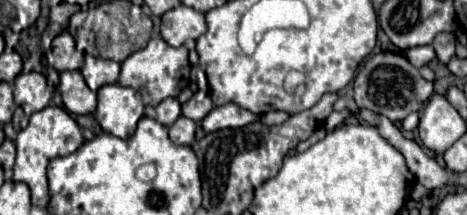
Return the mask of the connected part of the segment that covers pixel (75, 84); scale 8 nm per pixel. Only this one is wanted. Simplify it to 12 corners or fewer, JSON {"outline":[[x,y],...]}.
{"outline":[[78,70],[60,74],[70,114],[92,114],[96,92]]}

